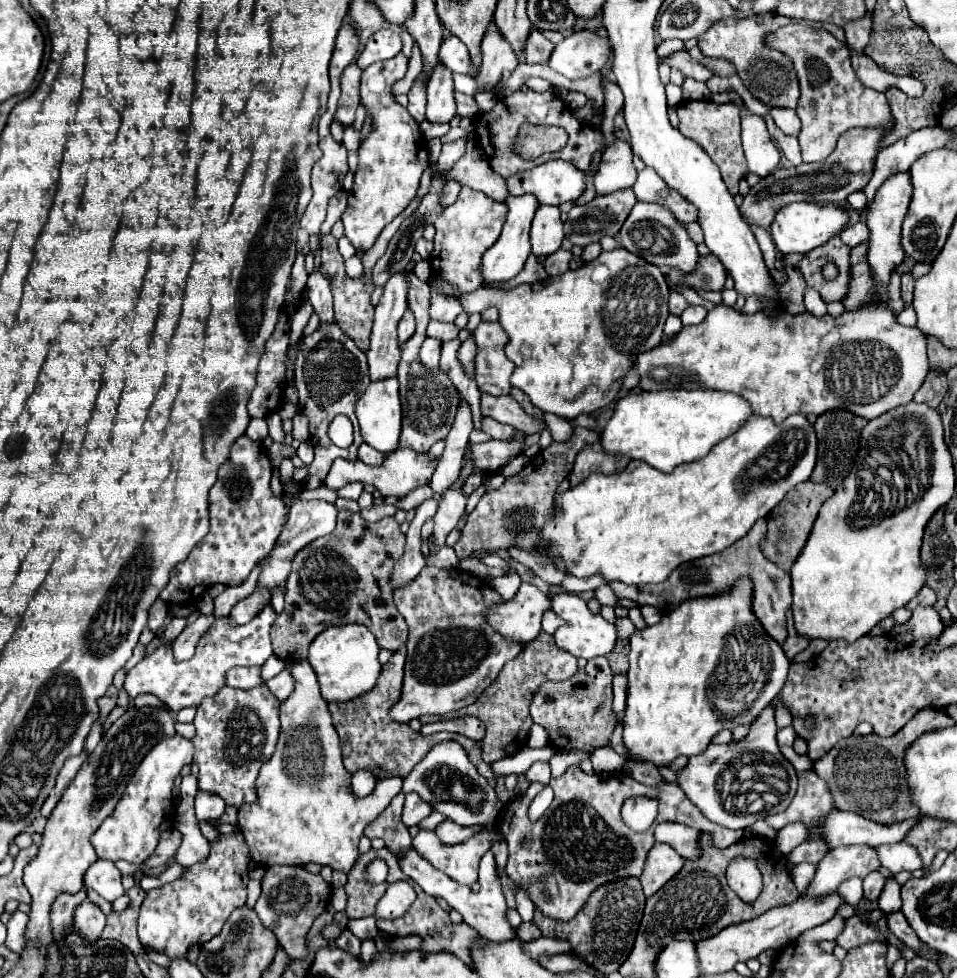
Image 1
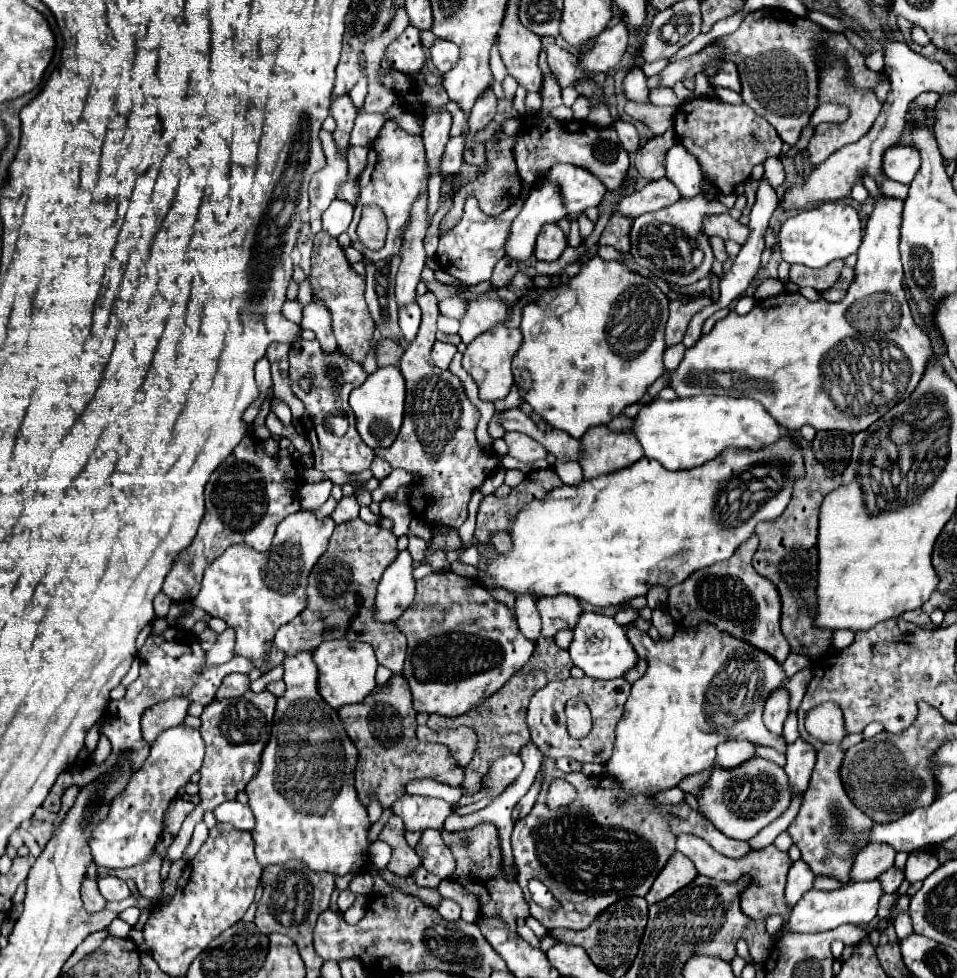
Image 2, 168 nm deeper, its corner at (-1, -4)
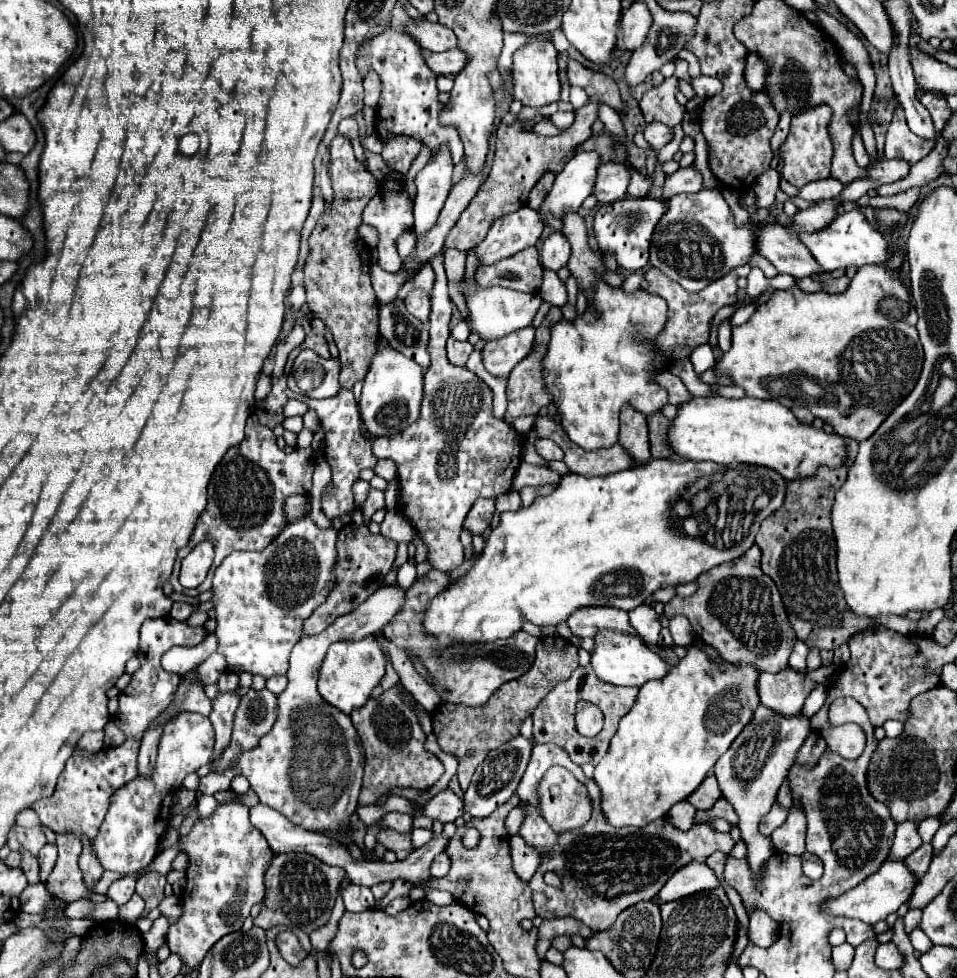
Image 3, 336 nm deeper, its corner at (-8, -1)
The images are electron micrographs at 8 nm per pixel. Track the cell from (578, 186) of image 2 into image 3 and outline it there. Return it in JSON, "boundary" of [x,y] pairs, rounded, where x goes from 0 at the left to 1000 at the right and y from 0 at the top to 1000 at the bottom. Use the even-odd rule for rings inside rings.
{"boundary":[[[633,166],[625,174],[625,184],[621,190],[621,200],[625,207],[635,209],[650,204],[658,188],[658,170],[654,166]]]}

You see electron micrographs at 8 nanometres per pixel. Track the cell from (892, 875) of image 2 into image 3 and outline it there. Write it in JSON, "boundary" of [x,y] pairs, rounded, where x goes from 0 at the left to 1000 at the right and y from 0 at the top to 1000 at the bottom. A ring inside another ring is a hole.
{"boundary":[[[970,861],[970,863],[963,863],[959,869],[955,869],[949,877],[945,877],[945,881],[947,881],[947,885],[951,885],[951,890],[955,890],[955,894],[959,894],[959,898],[961,898],[963,894],[968,894],[974,875],[976,875],[976,867],[974,867],[974,861]]]}

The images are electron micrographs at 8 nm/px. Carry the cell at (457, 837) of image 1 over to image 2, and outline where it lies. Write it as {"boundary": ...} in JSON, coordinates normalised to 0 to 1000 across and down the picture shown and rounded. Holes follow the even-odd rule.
{"boundary":[[[503,842],[494,848],[478,850],[478,852],[461,850],[461,856],[463,856],[465,864],[469,864],[469,868],[478,880],[478,889],[471,895],[471,899],[475,899],[478,903],[482,903],[486,909],[490,909],[492,913],[496,913],[501,917],[503,934],[528,938],[532,948],[538,952],[538,940],[553,938],[553,925],[546,919],[546,913],[544,913],[540,901],[528,901],[528,897],[526,897],[524,868],[521,868],[521,856],[519,856],[517,844]]]}

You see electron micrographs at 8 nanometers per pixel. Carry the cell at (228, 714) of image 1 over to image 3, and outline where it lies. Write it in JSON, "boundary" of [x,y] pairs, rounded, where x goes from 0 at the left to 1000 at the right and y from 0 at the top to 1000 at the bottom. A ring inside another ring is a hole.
{"boundary":[[[259,706],[251,714],[251,722],[245,734],[245,748],[242,759],[236,765],[232,777],[226,779],[224,789],[232,791],[247,779],[251,767],[261,767],[270,761],[274,751],[280,751],[288,736],[288,710],[276,706]]]}

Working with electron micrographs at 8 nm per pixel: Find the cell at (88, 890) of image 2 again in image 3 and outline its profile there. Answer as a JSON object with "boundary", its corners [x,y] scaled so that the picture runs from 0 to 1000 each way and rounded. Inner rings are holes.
{"boundary":[[[92,861],[88,863],[88,869],[86,869],[82,881],[84,881],[84,890],[86,890],[86,894],[88,894],[90,906],[96,908],[98,902],[102,902],[102,898],[107,896],[109,890],[107,890],[107,885],[104,885],[104,881],[102,881],[102,875],[100,875],[98,867],[96,867]]]}

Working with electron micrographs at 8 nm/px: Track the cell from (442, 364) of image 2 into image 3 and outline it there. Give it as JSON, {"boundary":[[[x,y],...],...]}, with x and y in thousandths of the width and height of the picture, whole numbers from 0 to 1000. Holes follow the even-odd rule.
{"boundary":[[[468,346],[468,368],[474,374],[485,374],[489,364],[493,362],[495,354],[491,350],[479,350],[474,346]]]}

